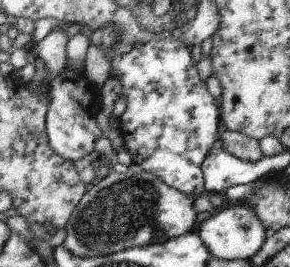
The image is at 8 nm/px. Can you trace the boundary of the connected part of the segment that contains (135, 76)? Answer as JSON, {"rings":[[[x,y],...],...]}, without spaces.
{"rings":[[[106,26],[96,30],[90,42],[104,51],[106,58],[111,62],[112,71],[121,74],[124,85],[124,94],[120,98],[127,101],[127,108],[120,118],[120,135],[124,146],[130,152],[134,164],[154,173],[165,183],[189,196],[206,194],[206,185],[203,180],[203,161],[207,159],[212,145],[217,143],[218,123],[222,119],[218,115],[218,105],[214,97],[208,93],[208,84],[198,79],[198,69],[192,63],[190,48],[178,40],[156,40],[148,43],[136,44],[127,54],[118,54],[114,51],[114,43],[118,44],[119,31],[115,26]]]}

